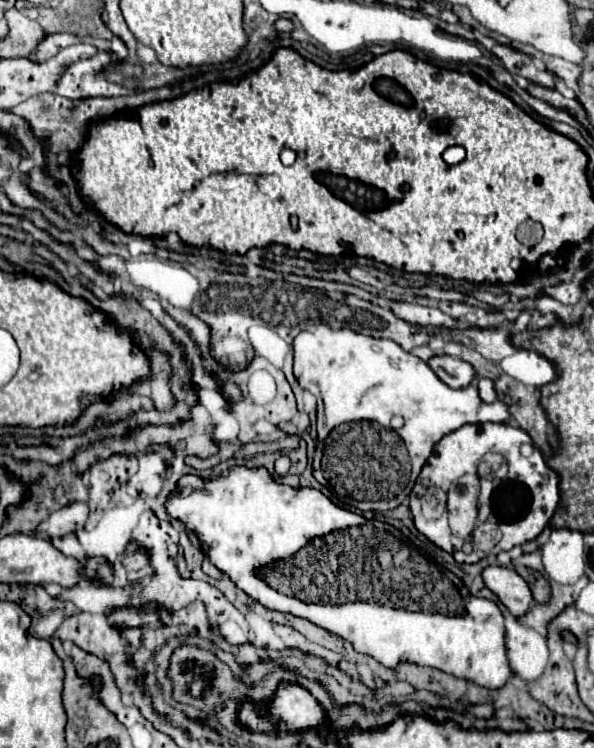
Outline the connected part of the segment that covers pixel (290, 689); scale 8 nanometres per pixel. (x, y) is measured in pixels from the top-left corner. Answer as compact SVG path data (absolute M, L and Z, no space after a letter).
M280 684L276 698L270 702L270 712L266 716L262 716L258 712L258 706L250 700L242 702L240 714L238 714L238 722L242 726L248 726L254 732L268 732L268 730L286 730L286 732L298 732L304 728L318 728L324 722L324 712L320 708L320 704L314 700L314 696L294 684Z

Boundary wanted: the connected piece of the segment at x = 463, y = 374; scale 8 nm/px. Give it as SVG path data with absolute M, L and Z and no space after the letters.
M434 356L434 358L428 360L428 364L438 374L438 378L444 384L448 384L450 388L466 388L476 378L476 370L468 362L464 362L460 358Z

